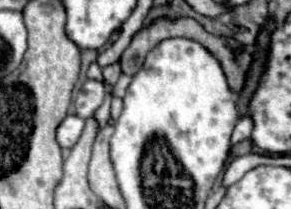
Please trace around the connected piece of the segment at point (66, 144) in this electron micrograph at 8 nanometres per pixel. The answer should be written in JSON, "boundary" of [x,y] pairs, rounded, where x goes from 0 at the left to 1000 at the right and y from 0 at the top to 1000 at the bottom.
{"boundary":[[[237,545],[203,603],[196,603],[196,679],[210,708],[251,708],[271,670],[278,632],[292,612],[292,574],[265,545]]]}

